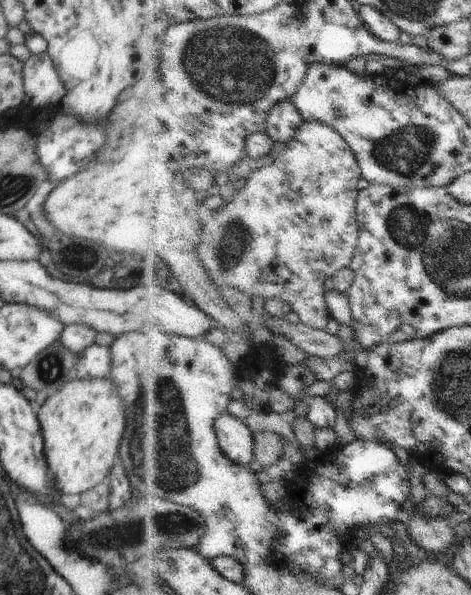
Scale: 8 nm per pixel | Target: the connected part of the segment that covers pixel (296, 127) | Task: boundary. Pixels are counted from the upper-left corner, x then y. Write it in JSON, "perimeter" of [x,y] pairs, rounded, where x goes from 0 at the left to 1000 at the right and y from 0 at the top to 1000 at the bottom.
{"perimeter":[[[607,166],[592,171],[577,185],[567,222],[586,239],[616,240],[633,229],[648,205],[643,188],[637,188],[628,170]]]}

